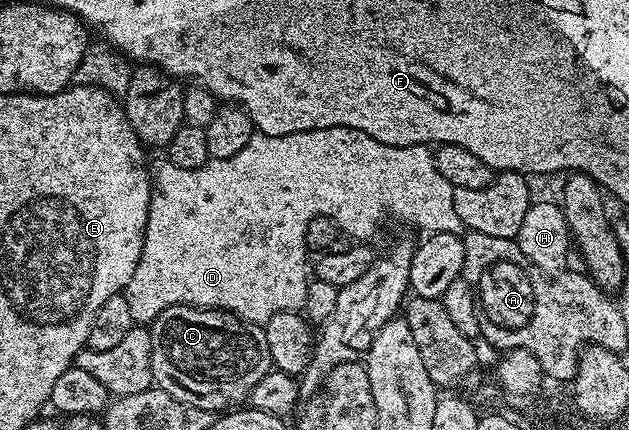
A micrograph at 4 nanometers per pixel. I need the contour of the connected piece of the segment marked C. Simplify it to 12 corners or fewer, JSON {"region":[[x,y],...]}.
{"region":[[186,307],[149,324],[154,386],[202,411],[273,367],[264,328]]}

